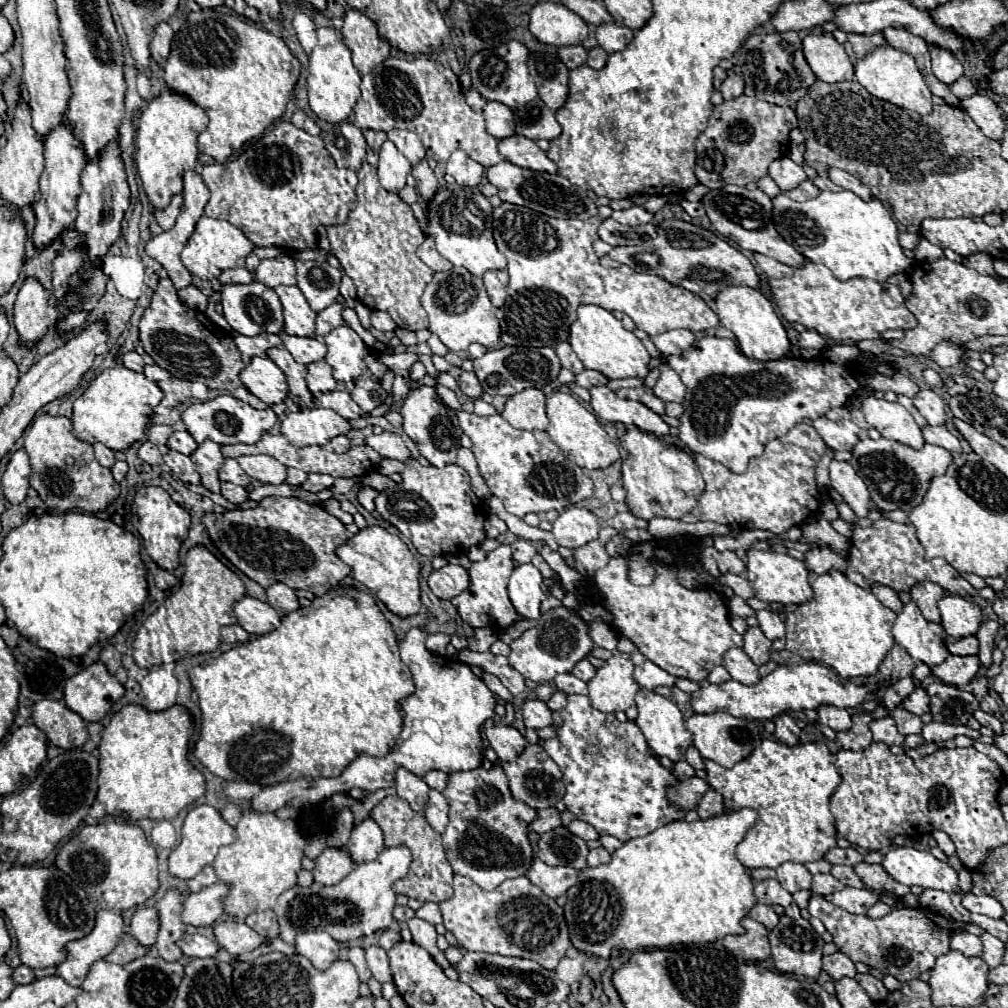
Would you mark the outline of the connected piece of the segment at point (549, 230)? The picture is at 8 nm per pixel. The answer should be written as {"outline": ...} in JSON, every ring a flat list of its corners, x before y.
{"outline":[[503,203,493,209,493,235,497,249,507,257,507,273,509,273,509,297,511,301,503,305,503,315,497,315,501,323,501,341,505,345,515,347,555,347,559,341,569,339,569,327,575,321,577,307,591,303,599,305,607,311,623,311,627,313,637,329,643,329,649,335,659,335,671,329,689,329,693,333,705,331,719,325,719,317,715,311,697,295,675,287,655,275,637,273,627,265,617,269,603,267,599,257,593,251,593,241,597,239,597,227,601,225,601,217,591,217,587,221,581,219,553,219,543,213,537,213,527,207]]}

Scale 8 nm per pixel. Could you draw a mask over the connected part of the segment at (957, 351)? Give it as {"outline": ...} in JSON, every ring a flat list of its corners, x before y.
{"outline":[[943,341,943,343,939,343,939,345,931,351,929,359,935,361,939,367,953,367,953,365,957,365,959,361,965,359,965,357,963,357,965,351,967,351,967,349,965,349,963,345,955,345,955,343]]}

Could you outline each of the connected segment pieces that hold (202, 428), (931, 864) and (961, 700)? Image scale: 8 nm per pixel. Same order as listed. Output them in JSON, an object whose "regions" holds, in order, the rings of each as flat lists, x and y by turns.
{"regions":[[[219,395,213,401,193,403,189,405,181,415,187,431,193,435,197,443,203,443,205,439,211,439,219,445,233,445,233,443,257,443,265,433,269,433,275,425,275,413,271,407,265,411,257,411,251,405,231,397,231,395]],[[893,847,881,861,883,869,887,871,889,877,893,877,895,881,903,883,903,885,921,885,921,887,931,887,931,889,941,889,941,891,953,891,959,893,959,881,957,881,957,873,949,863,943,863,939,859,935,859,929,851,917,851,913,847]],[[931,683,927,689,931,699,931,715,937,723,951,723,951,725,967,725,973,713,979,709,979,701,973,693,961,691,959,687,945,685,945,683]]]}

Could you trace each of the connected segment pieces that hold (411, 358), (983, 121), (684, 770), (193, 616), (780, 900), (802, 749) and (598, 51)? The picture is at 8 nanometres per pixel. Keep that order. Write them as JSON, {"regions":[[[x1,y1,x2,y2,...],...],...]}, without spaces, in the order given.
{"regions":[[[383,353,379,357,395,375,401,375,401,377,407,377,407,373,411,373,411,365,415,361,419,361,417,353,395,353,395,355,387,355]],[[975,93,961,101,963,109,969,113,969,117,977,123,977,127,983,131,985,137,999,141,1003,137,1003,131,1007,129,1005,120,1001,117,1001,109,997,103,981,93]],[[681,760,674,764,672,771,679,781,683,781,689,777,696,775,695,770,685,760]],[[195,545,189,549,187,559,185,559,185,573,181,579,181,587,173,591,165,603,143,623,139,629,135,641,133,641,133,657,139,667,153,667,153,665,163,665,177,661,185,655,197,655,197,653,209,653,219,647,221,633,219,629,223,625,235,625,235,613,233,613,233,603,245,597,245,583,239,579,237,573,233,573,225,563,221,563,209,549,203,545]],[[767,879,767,881,755,883,755,899,765,905,781,905,781,907,789,907,793,903,791,893,787,893,779,885,777,879]],[[764,739,753,753,735,767,725,769,715,761,705,761,707,783,723,797,729,811,749,807,759,813,755,825,737,845,737,859,747,869,779,867,781,863,807,863,823,859,837,845,835,819,829,811,829,799,841,777,833,765,835,757,823,743,805,743,789,747,781,741]],[[595,47,589,51,589,57,587,57,587,65,593,67,593,69,603,69,603,65,607,63,607,53,601,49,601,47]]]}

